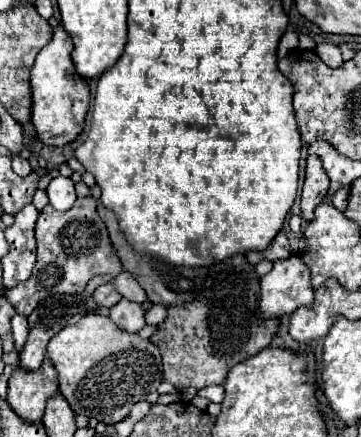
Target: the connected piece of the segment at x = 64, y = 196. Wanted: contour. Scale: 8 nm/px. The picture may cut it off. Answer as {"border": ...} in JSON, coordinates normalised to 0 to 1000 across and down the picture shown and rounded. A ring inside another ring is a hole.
{"border":[[[161,400],[161,405],[150,405],[139,414],[127,442],[133,442],[139,469],[150,478],[161,478],[161,483],[188,483],[205,469],[205,460],[211,460],[211,442],[205,442],[199,410],[172,405],[172,400]]]}

